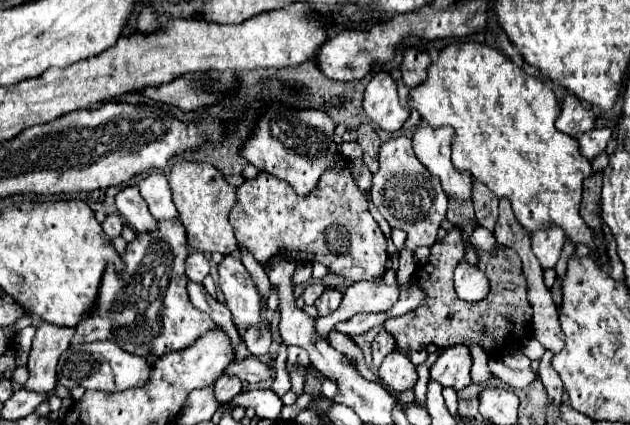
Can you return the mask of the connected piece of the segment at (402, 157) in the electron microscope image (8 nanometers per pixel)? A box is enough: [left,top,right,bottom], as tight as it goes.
[372,135,448,285]

